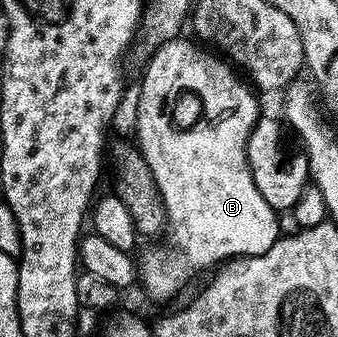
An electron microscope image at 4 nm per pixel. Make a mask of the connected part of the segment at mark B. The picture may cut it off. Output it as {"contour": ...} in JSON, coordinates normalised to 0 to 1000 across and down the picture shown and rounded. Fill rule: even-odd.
{"contour":[[[538,119],[500,122],[441,166],[435,181],[444,184],[435,187],[432,220],[420,228],[420,267],[408,276],[402,427],[450,507],[450,531],[462,531],[467,564],[479,570],[497,706],[515,724],[467,727],[459,739],[438,742],[420,774],[414,763],[402,786],[414,846],[420,834],[435,875],[467,893],[521,878],[595,798],[615,798],[633,783],[642,789],[698,763],[769,757],[793,745],[793,733],[805,733],[805,721],[817,721],[828,700],[825,635],[787,599],[781,579],[757,567],[728,457],[746,377],[769,344],[766,279],[731,249],[719,220],[642,154],[601,139],[583,119]],[[536,276],[577,276],[598,297],[598,350],[553,383],[524,383],[515,374],[515,309]]]}

